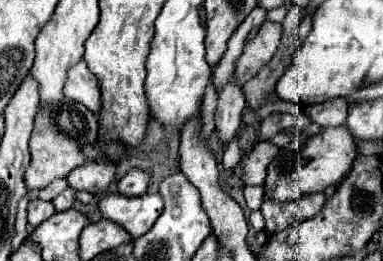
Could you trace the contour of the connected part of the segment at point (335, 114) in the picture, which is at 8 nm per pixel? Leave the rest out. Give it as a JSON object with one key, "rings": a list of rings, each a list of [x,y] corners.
{"rings":[[[335,98],[333,102],[323,102],[319,106],[307,106],[303,108],[303,114],[307,114],[315,124],[327,128],[327,126],[341,126],[347,118],[347,102],[343,98]]]}

